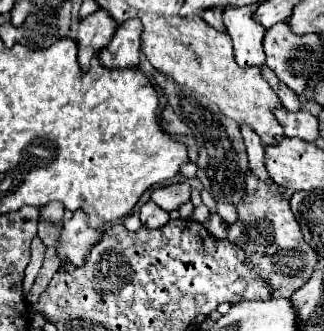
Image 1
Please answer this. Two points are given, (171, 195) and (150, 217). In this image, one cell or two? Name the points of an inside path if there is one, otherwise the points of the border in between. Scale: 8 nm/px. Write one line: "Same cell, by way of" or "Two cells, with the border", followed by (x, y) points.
Two cells, with the border (151, 201), (154, 201), (161, 209), (164, 209), (165, 211), (168, 211), (170, 213)

